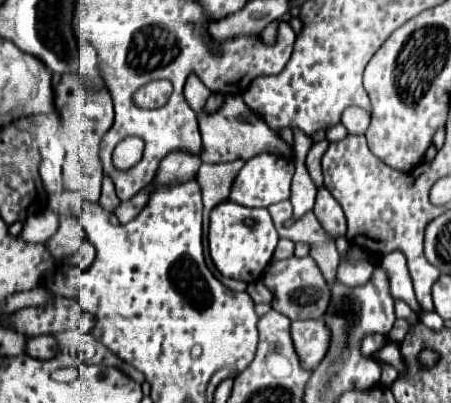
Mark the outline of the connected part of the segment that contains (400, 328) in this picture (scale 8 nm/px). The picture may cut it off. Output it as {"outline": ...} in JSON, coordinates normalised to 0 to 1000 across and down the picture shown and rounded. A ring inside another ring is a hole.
{"outline":[[[878,794],[878,804],[874,804],[874,814],[865,819],[860,839],[865,839],[865,844],[878,844],[878,849],[887,849],[887,844],[900,834],[905,814],[909,814],[905,794]]]}

